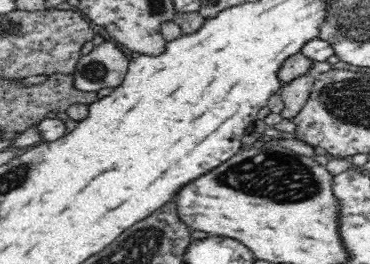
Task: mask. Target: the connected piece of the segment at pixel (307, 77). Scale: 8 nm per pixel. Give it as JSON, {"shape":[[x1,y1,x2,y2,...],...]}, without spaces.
{"shape":[[312,61,312,65,305,74,283,84,279,92,284,102,284,108,280,113,281,116,293,118,296,112,301,110,301,107,305,106,305,103,308,101,317,76,329,70,331,70,331,65,326,61]]}

